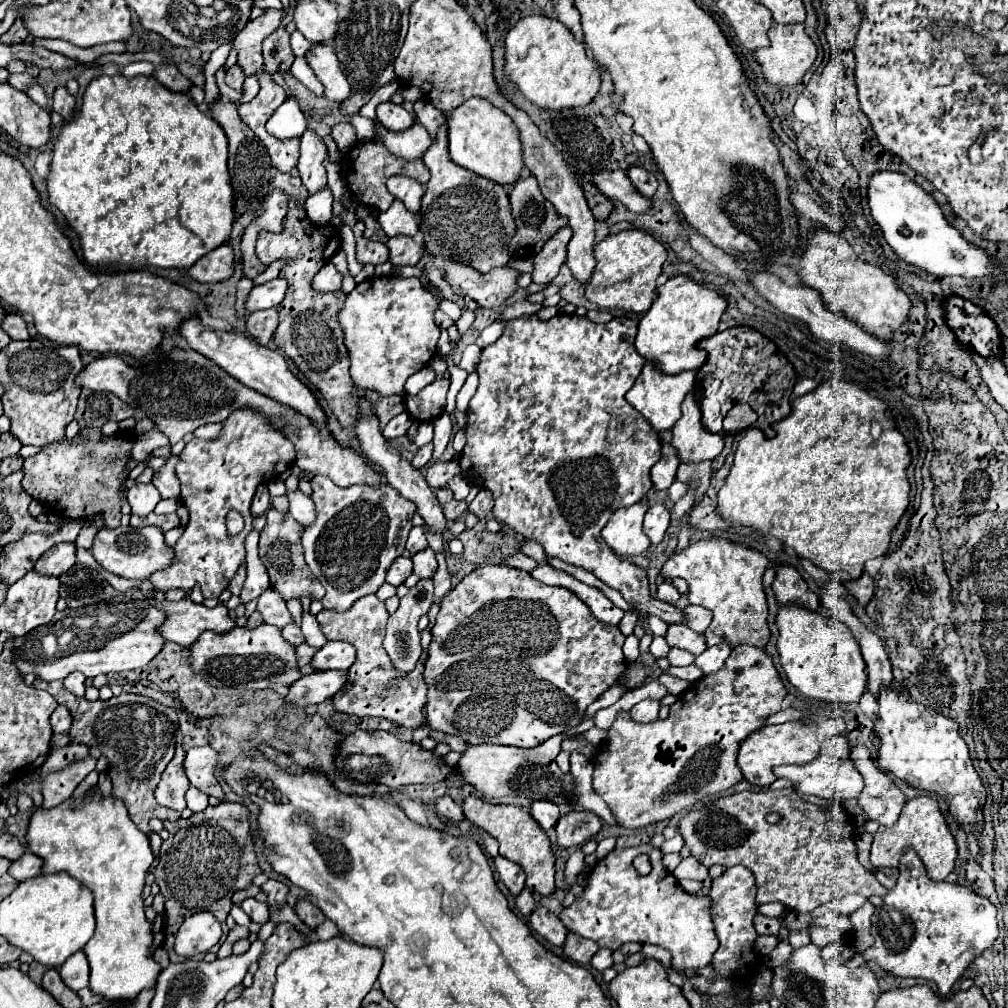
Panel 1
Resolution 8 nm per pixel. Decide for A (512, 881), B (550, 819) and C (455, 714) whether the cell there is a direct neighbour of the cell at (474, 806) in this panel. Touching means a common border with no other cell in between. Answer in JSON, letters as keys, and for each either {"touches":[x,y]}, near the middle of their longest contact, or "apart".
{"A":{"touches":[518,864]},"B":{"touches":[535,820]},"C":"apart"}

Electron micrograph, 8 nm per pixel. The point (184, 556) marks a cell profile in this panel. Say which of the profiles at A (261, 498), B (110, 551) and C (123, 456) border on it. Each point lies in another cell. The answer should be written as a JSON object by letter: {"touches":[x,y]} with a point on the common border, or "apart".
{"A":{"touches":[252,499]},"B":{"touches":[167,566]},"C":"apart"}

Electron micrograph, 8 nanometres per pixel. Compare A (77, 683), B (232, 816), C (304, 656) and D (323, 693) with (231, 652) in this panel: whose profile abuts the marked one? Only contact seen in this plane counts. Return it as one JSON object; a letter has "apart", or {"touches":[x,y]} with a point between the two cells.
{"A":"apart","B":"apart","C":{"touches":[295,656]},"D":{"touches":[294,681]}}

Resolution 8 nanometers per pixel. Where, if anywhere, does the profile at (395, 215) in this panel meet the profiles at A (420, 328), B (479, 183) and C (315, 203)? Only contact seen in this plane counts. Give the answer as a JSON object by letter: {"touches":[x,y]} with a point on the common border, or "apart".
{"A":"apart","B":{"touches":[418,221]},"C":"apart"}

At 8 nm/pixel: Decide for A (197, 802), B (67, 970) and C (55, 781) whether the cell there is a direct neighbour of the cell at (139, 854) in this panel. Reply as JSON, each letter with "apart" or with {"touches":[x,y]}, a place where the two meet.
{"A":"apart","B":{"touches":[89,966]},"C":{"touches":[55,805]}}

